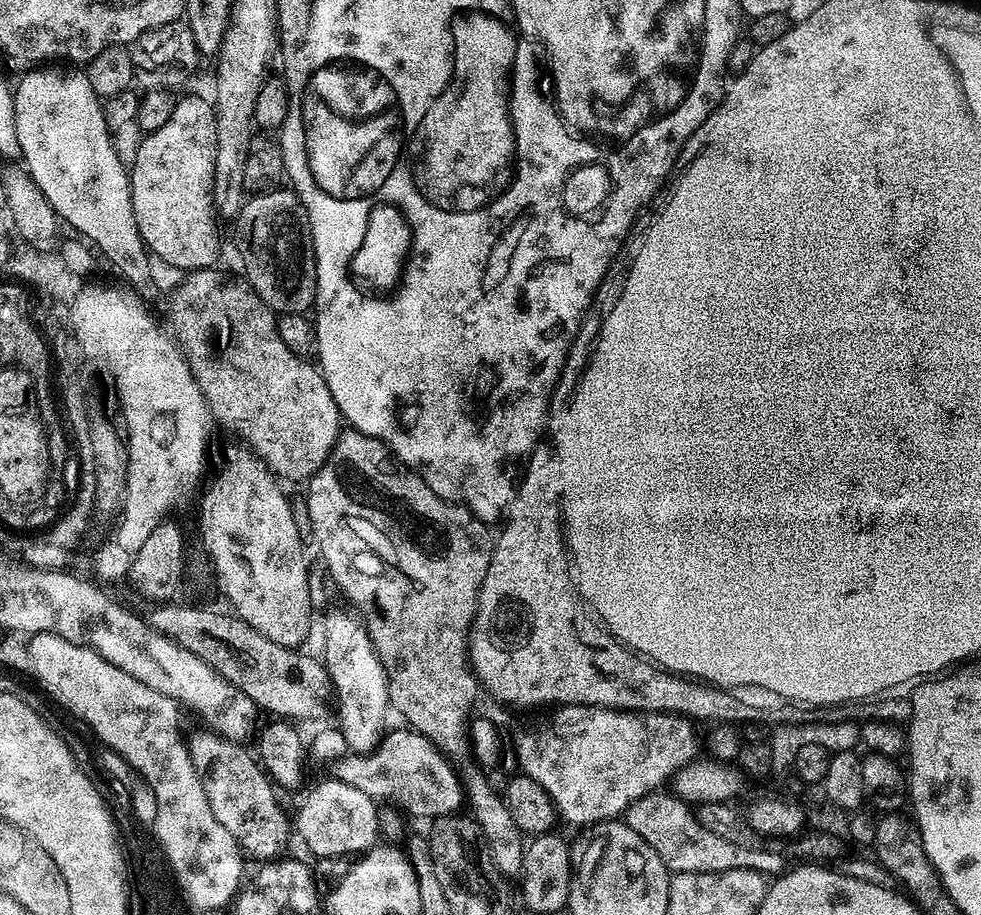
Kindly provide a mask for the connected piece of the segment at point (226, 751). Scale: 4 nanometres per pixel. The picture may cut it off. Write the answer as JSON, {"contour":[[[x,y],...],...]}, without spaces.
{"contour":[[[203,730],[198,733],[191,747],[191,762],[200,779],[203,782],[203,790],[206,793],[206,800],[210,805],[210,810],[214,813],[214,818],[218,819],[235,840],[239,842],[241,849],[249,856],[256,857],[257,860],[269,860],[279,855],[278,850],[286,840],[286,832],[290,830],[290,824],[276,802],[276,790],[272,782],[268,779],[267,773],[259,765],[259,761],[249,752],[244,750],[244,746],[237,741],[227,740],[217,736],[210,730]]]}

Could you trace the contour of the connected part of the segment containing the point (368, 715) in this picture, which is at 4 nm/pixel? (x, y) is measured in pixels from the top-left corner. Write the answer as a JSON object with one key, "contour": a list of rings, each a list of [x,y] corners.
{"contour":[[[329,611],[324,620],[324,656],[322,663],[332,679],[332,691],[334,693],[335,711],[340,711],[338,727],[346,738],[349,753],[357,756],[365,756],[367,752],[373,752],[380,745],[384,728],[384,711],[389,711],[388,703],[388,679],[386,670],[374,650],[372,640],[364,629],[363,623],[355,615],[347,616],[344,612]]]}

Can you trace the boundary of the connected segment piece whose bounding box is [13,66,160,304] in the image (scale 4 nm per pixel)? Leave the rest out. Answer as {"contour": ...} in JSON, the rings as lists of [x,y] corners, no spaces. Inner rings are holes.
{"contour":[[[35,68],[38,69],[26,73],[13,89],[23,165],[57,217],[76,228],[79,235],[84,234],[87,241],[92,240],[141,301],[154,304],[160,296],[160,286],[150,268],[151,255],[138,234],[131,179],[115,152],[100,97],[94,94],[83,69]]]}

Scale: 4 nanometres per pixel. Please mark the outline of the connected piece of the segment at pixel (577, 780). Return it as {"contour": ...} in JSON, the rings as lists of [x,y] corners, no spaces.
{"contour":[[[566,704],[557,707],[553,712],[556,713],[545,724],[540,724],[537,728],[532,728],[517,738],[516,760],[520,763],[519,771],[523,775],[534,778],[534,782],[538,782],[538,786],[542,786],[546,794],[550,794],[550,798],[556,803],[556,811],[561,821],[569,820],[572,824],[580,824],[579,826],[591,826],[600,823],[601,820],[615,820],[627,811],[633,801],[650,792],[663,789],[664,780],[669,781],[679,768],[686,766],[701,755],[702,740],[696,737],[695,726],[697,725],[683,715],[671,712],[629,712],[619,708],[602,708],[595,704]]]}

